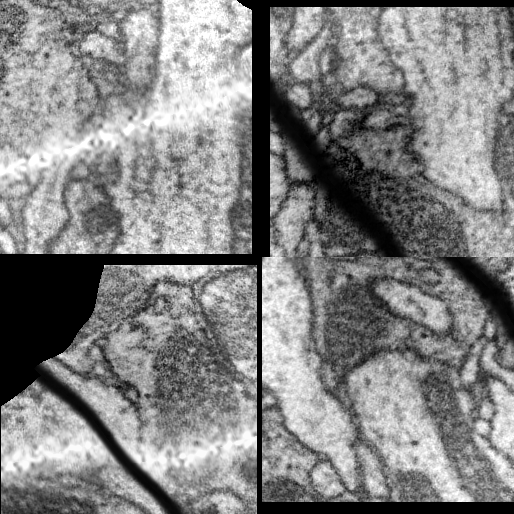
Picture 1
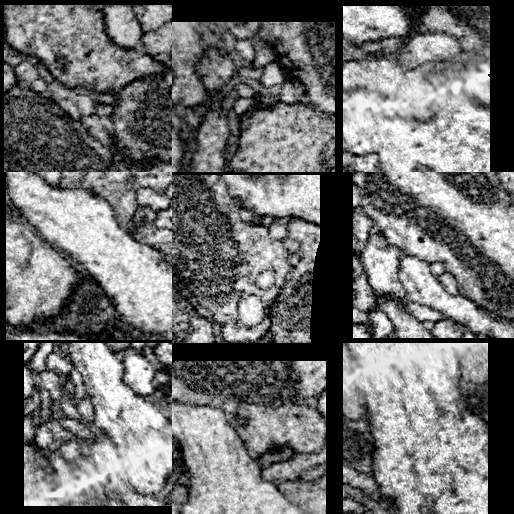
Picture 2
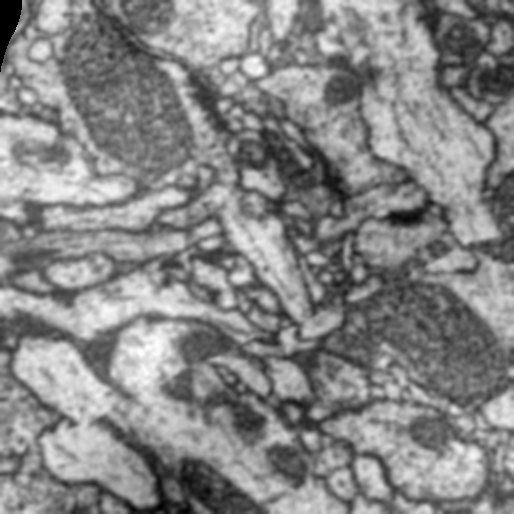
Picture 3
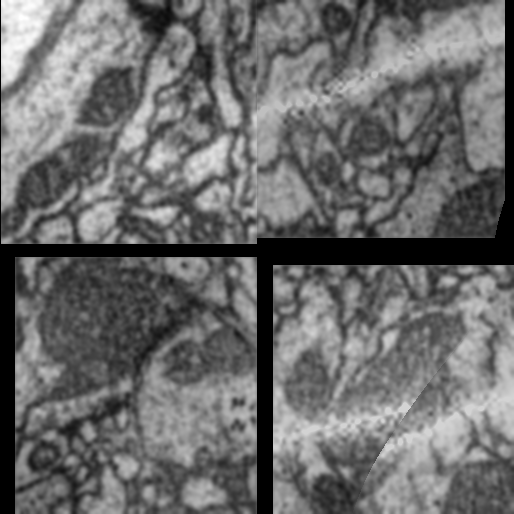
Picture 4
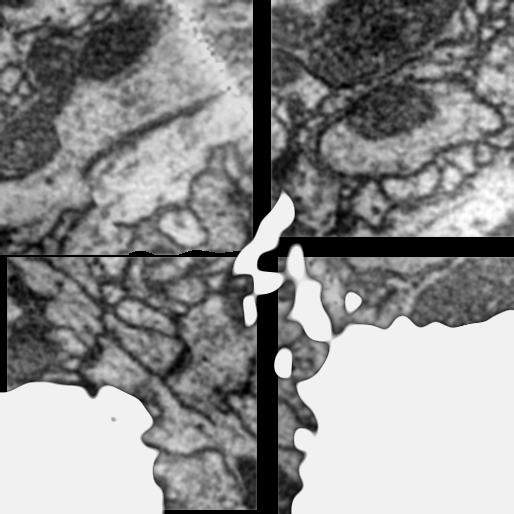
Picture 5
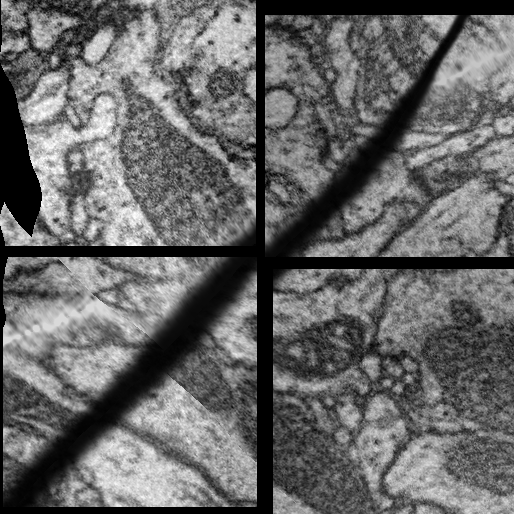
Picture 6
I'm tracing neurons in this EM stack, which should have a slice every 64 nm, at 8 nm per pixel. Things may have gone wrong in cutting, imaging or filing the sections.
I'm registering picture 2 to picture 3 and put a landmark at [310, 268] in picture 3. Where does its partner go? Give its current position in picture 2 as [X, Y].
[71, 376]

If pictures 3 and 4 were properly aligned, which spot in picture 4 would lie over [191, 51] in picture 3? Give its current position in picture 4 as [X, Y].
[144, 401]

